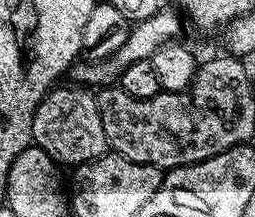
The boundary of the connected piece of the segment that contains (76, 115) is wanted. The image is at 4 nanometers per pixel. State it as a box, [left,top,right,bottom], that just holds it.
[33,85,109,168]

